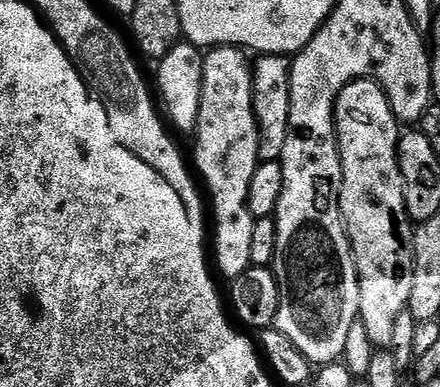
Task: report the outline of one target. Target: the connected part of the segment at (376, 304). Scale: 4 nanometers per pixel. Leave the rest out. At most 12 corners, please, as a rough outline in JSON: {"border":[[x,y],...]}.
{"border":[[388,93],[336,101],[340,214],[373,347],[398,338],[414,292]]}

